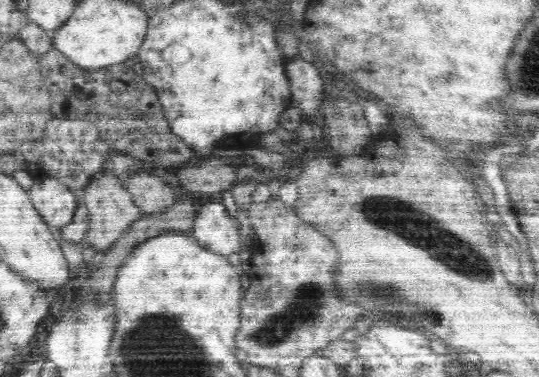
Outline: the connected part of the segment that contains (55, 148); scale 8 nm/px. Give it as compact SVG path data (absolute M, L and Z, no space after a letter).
M54 118L49 120L40 138L24 141L17 149L24 156L26 171L35 179L55 178L70 190L80 192L90 182L90 178L103 170L112 146L98 140L98 130L94 124L81 119Z

